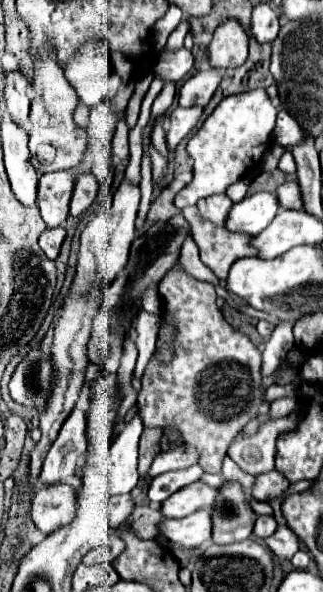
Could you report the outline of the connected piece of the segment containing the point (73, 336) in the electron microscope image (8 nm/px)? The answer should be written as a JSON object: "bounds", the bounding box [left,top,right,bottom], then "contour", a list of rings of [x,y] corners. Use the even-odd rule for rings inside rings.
{"bounds":[31,179,141,483],"contour":[[[123,179],[113,197],[111,209],[105,213],[97,213],[95,219],[89,221],[81,233],[81,249],[77,261],[77,275],[73,281],[73,293],[69,293],[69,297],[65,299],[63,309],[59,311],[59,317],[55,321],[51,359],[55,359],[55,371],[59,371],[59,379],[55,379],[55,395],[51,395],[51,407],[47,407],[47,411],[41,415],[43,437],[31,453],[31,483],[37,481],[47,451],[51,449],[63,421],[69,417],[69,413],[77,403],[79,391],[85,381],[83,375],[87,369],[87,341],[91,337],[91,323],[101,303],[99,287],[103,283],[113,281],[115,275],[127,263],[129,247],[135,237],[135,217],[139,211],[139,201],[141,201],[139,185],[133,185],[129,179]]]}

